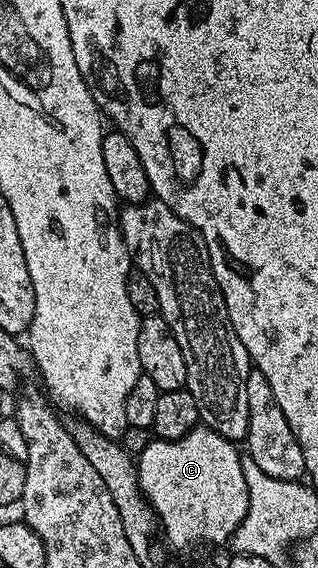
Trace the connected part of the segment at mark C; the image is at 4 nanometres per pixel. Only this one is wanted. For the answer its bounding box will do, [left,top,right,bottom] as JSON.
[137,427,249,550]

